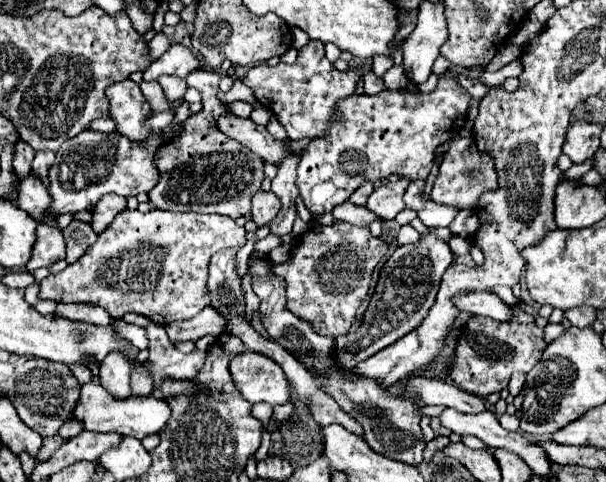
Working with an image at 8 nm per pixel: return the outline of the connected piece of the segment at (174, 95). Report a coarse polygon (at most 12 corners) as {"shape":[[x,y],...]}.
{"shape":[[158,78],[164,90],[164,96],[172,102],[184,98],[186,80]]}

